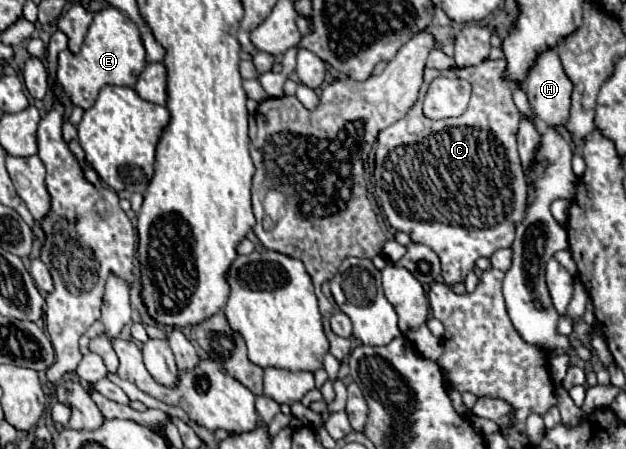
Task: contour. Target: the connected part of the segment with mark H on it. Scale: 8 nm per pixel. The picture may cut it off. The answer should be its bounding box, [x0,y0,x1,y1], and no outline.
[526,50,572,128]

